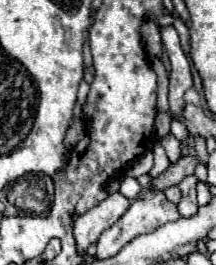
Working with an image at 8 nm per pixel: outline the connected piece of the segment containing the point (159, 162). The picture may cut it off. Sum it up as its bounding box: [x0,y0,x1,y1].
[150,142,168,178]

